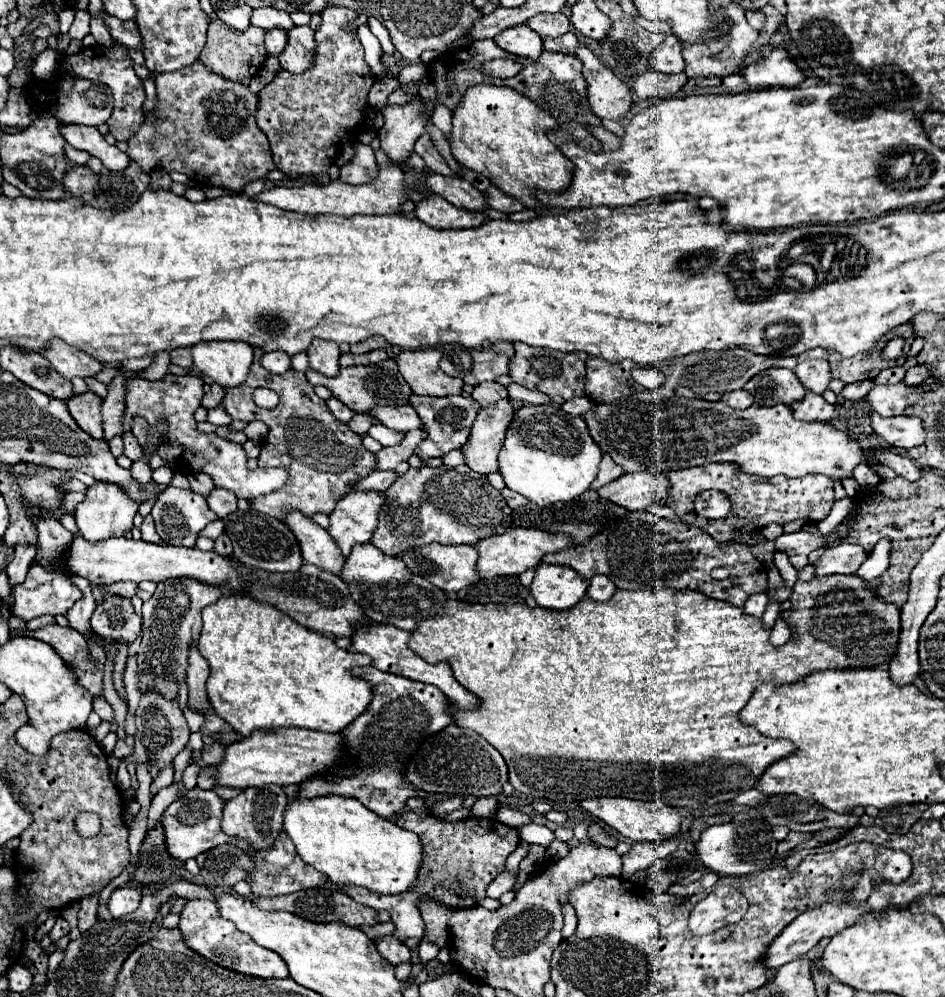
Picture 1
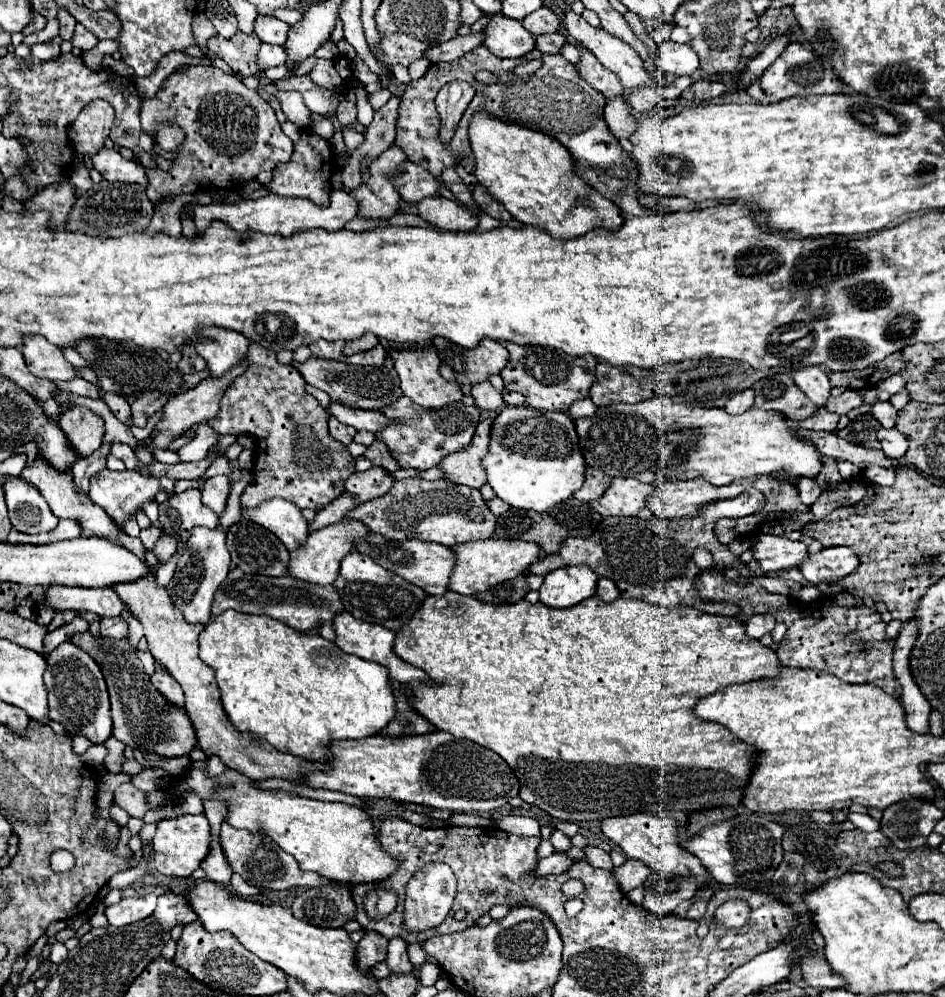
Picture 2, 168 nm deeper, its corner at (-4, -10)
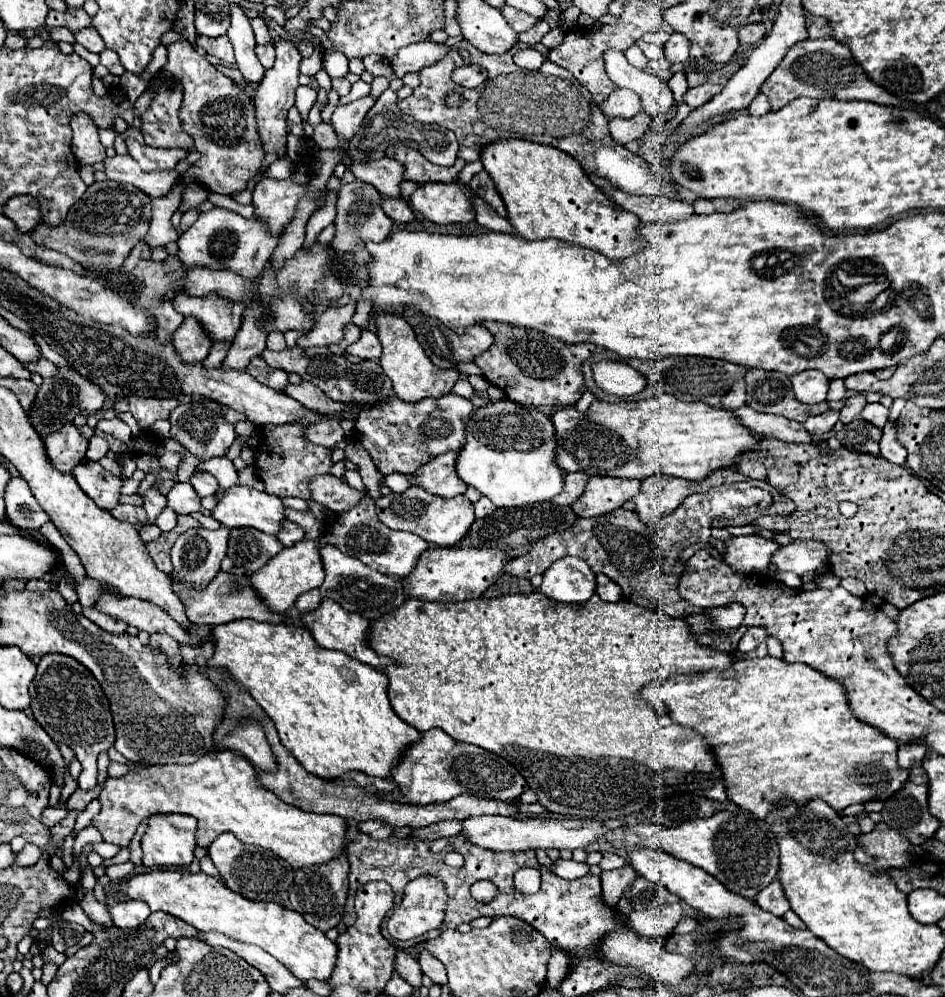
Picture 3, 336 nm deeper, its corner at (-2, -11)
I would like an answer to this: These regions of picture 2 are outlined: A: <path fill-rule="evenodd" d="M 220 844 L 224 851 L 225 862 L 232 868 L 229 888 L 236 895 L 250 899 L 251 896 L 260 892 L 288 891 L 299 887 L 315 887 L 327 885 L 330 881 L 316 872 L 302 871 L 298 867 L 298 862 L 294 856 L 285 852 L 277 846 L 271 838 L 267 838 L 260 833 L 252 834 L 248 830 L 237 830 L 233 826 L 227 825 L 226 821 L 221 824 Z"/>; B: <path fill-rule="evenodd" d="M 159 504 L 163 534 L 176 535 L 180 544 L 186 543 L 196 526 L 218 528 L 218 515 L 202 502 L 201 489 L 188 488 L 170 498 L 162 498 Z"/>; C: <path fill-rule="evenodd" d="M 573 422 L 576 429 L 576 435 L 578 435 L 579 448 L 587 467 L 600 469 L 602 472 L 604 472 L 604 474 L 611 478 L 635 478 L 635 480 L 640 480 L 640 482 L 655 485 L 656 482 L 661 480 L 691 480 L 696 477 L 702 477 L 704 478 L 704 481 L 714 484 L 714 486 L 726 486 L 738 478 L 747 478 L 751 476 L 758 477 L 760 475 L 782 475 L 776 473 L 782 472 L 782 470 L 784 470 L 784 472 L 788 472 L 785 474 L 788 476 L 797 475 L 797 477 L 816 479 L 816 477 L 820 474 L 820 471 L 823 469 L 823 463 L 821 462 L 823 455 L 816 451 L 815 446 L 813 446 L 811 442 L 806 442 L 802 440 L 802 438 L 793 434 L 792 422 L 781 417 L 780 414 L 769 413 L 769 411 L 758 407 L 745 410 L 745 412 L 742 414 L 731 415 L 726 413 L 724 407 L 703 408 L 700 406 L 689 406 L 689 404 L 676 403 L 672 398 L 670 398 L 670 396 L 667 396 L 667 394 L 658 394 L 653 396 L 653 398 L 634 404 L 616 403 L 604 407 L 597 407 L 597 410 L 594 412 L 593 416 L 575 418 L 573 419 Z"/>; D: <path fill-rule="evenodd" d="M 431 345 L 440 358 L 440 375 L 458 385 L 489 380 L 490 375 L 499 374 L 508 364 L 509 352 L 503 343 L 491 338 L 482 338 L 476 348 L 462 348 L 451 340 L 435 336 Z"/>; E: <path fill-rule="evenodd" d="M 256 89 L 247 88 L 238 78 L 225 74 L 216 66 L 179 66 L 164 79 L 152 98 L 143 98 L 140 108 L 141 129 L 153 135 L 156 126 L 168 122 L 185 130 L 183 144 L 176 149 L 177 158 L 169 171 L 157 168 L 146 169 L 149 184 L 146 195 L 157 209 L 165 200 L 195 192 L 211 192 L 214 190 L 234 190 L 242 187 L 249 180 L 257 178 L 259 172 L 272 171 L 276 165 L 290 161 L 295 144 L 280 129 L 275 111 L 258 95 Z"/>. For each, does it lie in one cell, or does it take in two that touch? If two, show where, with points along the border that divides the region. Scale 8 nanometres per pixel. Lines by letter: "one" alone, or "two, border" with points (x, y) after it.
A: two, border (233, 873), (237, 873), (251, 886), (259, 890)
B: one
C: one
D: one
E: one

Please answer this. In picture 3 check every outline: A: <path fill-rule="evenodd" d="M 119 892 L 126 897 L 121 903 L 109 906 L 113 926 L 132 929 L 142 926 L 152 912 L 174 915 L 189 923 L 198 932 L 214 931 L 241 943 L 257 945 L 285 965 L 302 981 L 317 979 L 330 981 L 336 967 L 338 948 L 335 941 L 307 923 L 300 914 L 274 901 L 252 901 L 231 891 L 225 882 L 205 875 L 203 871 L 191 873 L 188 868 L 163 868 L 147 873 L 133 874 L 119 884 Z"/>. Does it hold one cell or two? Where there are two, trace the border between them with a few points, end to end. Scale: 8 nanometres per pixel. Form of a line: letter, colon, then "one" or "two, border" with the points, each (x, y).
A: two, border (126, 899), (142, 900), (153, 911)

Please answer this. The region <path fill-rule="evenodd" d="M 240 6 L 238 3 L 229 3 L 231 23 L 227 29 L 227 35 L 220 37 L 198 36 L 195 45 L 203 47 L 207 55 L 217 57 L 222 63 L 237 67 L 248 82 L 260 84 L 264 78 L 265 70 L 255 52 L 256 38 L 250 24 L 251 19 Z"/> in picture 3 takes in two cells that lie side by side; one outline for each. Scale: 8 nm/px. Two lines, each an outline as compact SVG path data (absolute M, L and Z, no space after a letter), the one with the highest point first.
M229 3L231 23L227 35L232 42L235 64L248 82L260 84L265 70L255 52L256 38L250 24L250 17L238 3Z
M228 35L220 37L198 36L195 45L203 47L207 55L217 57L226 65L233 66L235 64L235 53Z

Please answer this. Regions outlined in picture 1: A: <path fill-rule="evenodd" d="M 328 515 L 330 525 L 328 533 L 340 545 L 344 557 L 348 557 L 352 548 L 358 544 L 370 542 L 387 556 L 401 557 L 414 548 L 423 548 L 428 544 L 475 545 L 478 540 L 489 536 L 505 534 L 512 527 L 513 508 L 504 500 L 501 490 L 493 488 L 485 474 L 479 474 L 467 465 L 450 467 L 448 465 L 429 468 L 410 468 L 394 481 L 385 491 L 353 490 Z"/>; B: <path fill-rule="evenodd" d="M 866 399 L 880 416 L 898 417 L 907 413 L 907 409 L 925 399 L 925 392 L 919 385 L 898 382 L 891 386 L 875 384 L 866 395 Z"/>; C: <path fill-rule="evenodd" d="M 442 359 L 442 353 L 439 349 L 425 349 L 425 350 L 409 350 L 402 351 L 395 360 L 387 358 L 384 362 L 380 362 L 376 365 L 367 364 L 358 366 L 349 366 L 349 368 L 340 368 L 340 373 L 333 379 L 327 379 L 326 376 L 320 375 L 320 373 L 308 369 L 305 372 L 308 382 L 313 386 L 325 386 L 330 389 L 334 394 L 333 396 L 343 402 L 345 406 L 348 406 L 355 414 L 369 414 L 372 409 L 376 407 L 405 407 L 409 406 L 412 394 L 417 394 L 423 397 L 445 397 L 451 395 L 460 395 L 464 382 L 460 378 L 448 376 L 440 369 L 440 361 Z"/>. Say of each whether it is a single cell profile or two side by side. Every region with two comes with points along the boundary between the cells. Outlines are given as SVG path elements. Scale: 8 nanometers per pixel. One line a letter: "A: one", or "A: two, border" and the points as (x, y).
A: two, border (385, 491), (386, 499), (378, 512), (377, 525), (369, 539), (370, 541)
B: one
C: two, border (395, 360), (399, 374), (413, 392)

